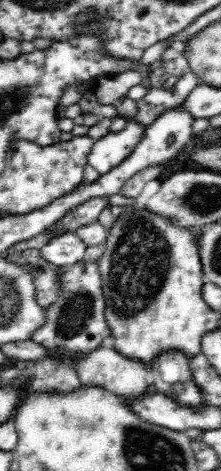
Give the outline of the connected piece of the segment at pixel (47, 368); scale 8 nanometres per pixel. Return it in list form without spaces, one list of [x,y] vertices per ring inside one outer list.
[[[83,259],[62,268],[57,282],[59,292],[55,302],[43,309],[44,324],[28,338],[49,350],[49,356],[21,364],[27,369],[27,375],[34,378],[30,388],[36,392],[68,392],[78,388],[81,382],[76,366],[94,350],[109,345],[112,339],[112,331],[106,323],[106,298],[97,261]]]

